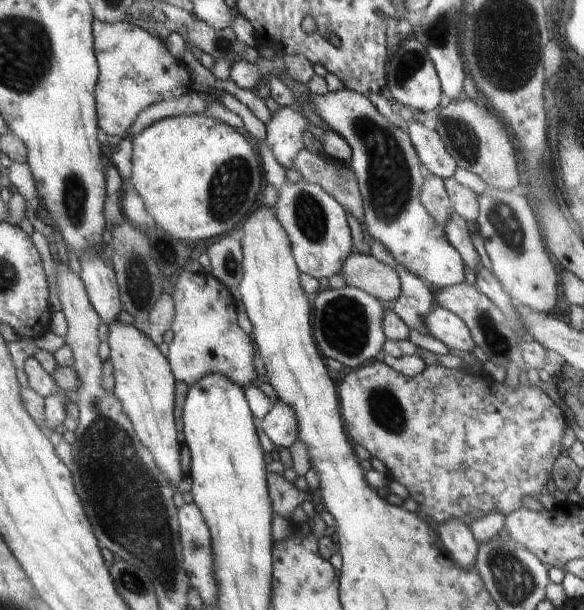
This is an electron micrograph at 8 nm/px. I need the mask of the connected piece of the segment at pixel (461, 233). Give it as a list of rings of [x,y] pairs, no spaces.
[[[455,212],[449,223],[445,225],[444,231],[447,233],[448,239],[451,241],[453,247],[460,252],[460,255],[465,261],[465,267],[469,267],[471,273],[477,274],[479,267],[481,267],[481,258],[477,254],[477,250],[471,243],[470,231],[468,230],[468,222],[461,219]]]

